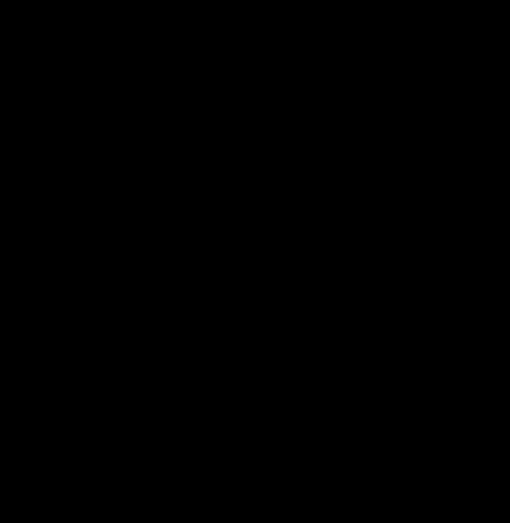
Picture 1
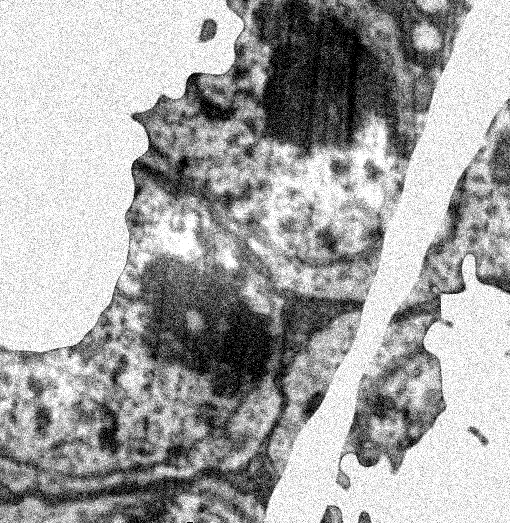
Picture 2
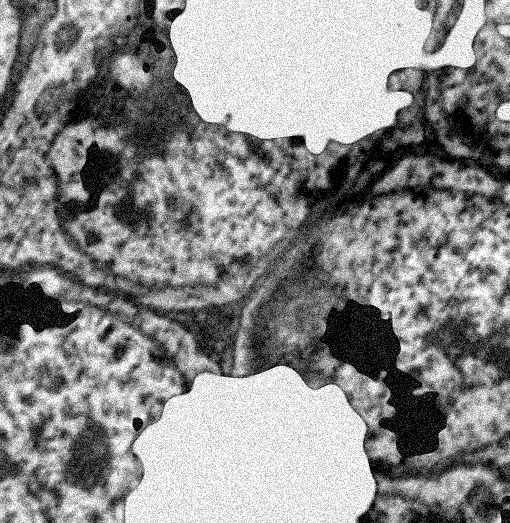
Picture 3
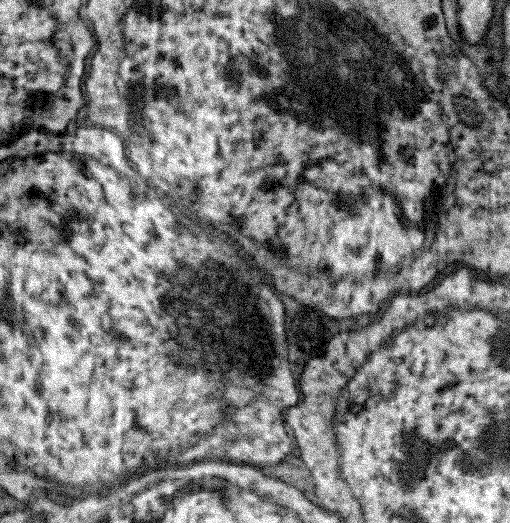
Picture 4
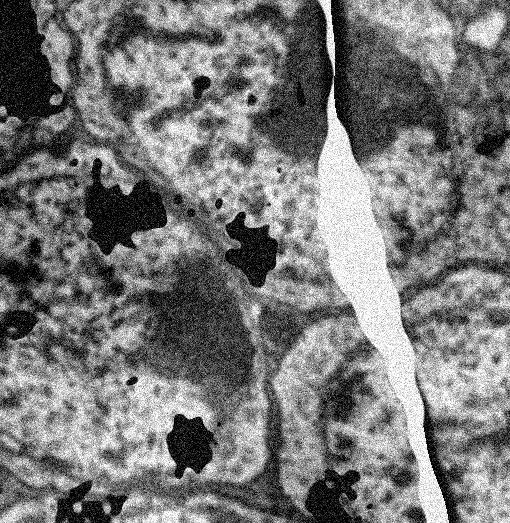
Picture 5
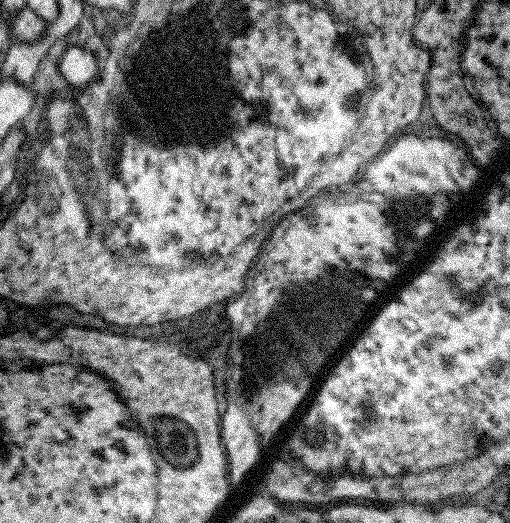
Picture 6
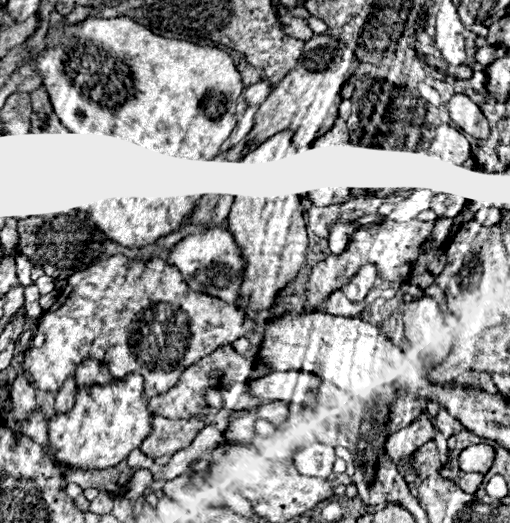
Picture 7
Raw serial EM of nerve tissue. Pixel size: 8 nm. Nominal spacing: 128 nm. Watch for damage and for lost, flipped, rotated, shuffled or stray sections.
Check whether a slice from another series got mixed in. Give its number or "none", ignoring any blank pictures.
7

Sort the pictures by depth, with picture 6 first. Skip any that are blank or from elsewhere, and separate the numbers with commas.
6, 2, 5, 4, 3

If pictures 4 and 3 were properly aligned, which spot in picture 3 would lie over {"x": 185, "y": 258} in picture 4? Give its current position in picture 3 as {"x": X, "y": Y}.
{"x": 329, "y": 250}

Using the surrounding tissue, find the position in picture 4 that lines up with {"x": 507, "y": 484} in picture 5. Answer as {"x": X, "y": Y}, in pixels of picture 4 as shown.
{"x": 477, "y": 483}

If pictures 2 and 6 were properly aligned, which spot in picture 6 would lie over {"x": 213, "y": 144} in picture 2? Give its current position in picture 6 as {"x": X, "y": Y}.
{"x": 278, "y": 167}

